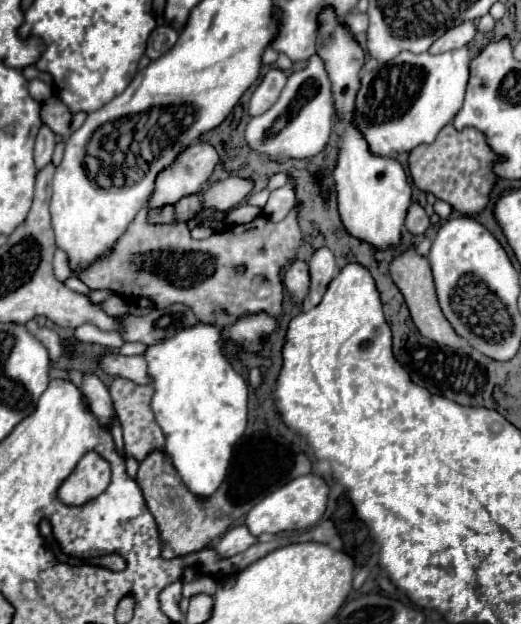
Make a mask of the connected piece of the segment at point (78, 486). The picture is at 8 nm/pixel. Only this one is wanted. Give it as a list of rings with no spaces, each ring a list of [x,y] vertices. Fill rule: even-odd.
[[[95,451],[84,455],[68,479],[58,489],[58,499],[66,505],[84,505],[98,497],[109,485],[109,463]]]

